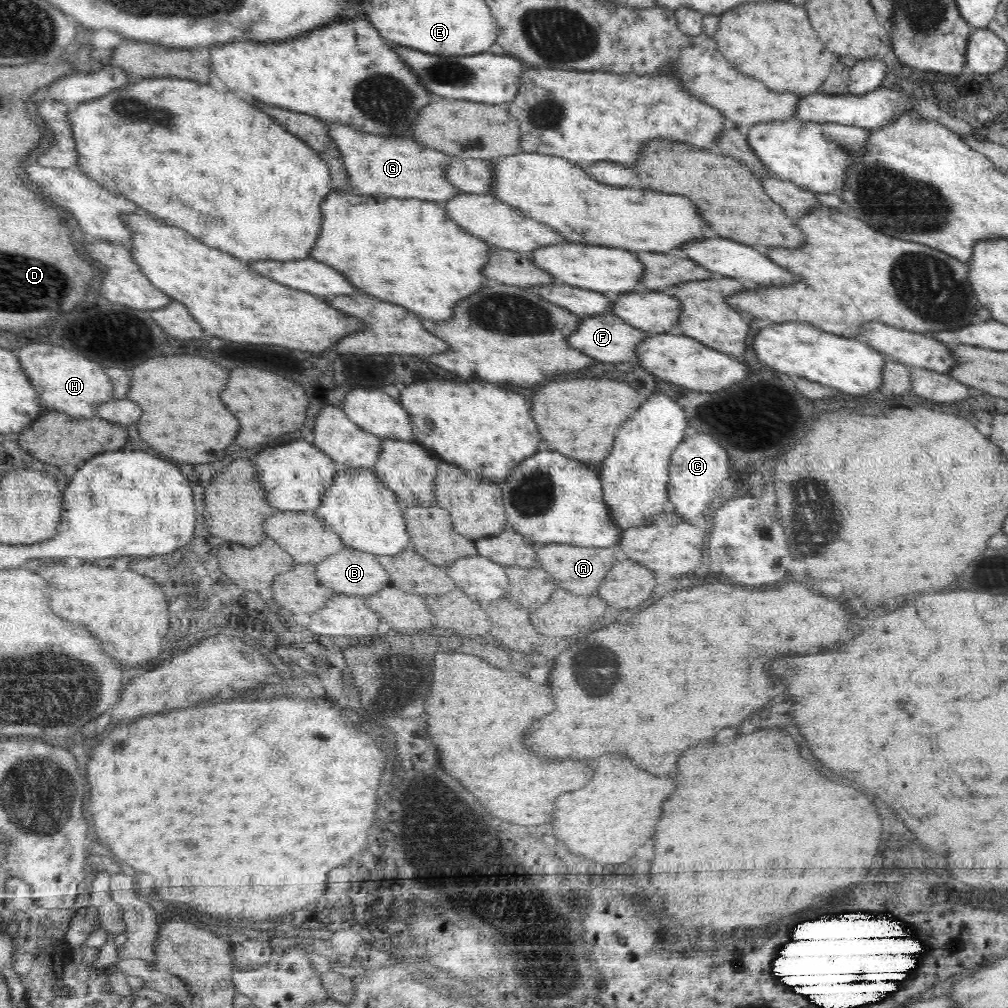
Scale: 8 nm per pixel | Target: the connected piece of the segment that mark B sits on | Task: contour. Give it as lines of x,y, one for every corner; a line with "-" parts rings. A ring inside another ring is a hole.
344,548
314,565
314,574
335,594
372,596
391,584
388,572
366,552

